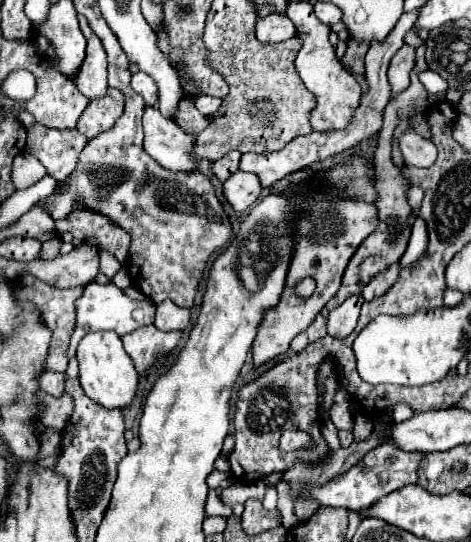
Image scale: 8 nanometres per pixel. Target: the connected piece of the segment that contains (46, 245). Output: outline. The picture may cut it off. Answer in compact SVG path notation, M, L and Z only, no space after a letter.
M53 237L52 239L44 242L39 255L40 259L50 260L58 256L62 243L62 239L59 237Z

